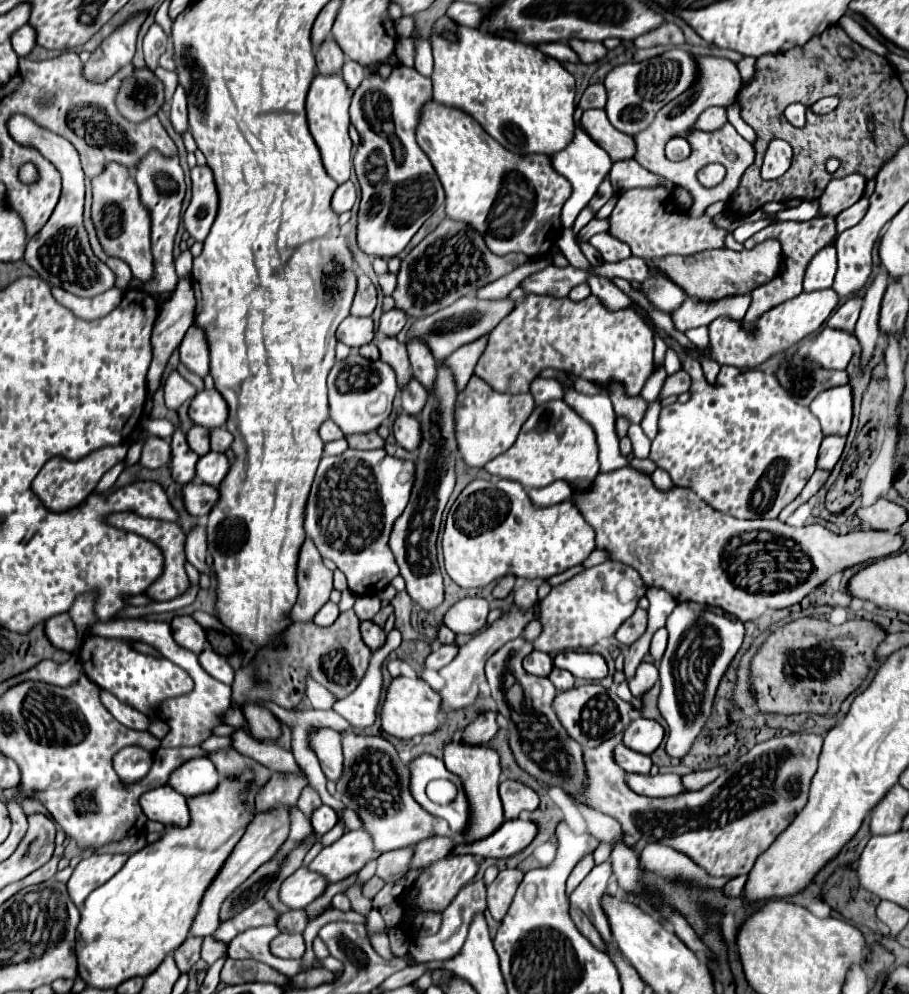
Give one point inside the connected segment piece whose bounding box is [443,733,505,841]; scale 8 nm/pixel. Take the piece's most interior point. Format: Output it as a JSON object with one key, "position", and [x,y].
{"position":[478,766]}

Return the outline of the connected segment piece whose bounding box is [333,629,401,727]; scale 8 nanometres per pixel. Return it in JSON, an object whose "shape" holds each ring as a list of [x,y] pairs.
{"shape":[[[391,629],[387,635],[387,643],[373,653],[373,659],[369,663],[369,669],[359,683],[359,687],[345,699],[337,701],[333,705],[333,711],[337,711],[341,717],[345,717],[351,727],[369,727],[373,725],[377,717],[377,707],[379,707],[379,697],[381,697],[381,663],[383,659],[397,649],[401,643],[401,633],[397,629]]]}

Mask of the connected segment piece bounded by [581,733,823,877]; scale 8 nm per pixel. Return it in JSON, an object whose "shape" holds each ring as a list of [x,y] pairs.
{"shape":[[[793,733],[787,737],[769,739],[765,743],[755,745],[749,753],[741,755],[735,763],[731,763],[729,769],[725,769],[713,783],[705,785],[703,789],[661,799],[637,795],[627,787],[623,769],[613,761],[613,749],[617,743],[619,739],[613,737],[593,749],[583,749],[587,777],[585,793],[581,793],[583,799],[593,805],[593,809],[615,817],[623,825],[623,831],[631,837],[639,837],[641,843],[655,841],[673,847],[691,857],[713,877],[737,877],[749,873],[757,855],[761,855],[775,841],[775,837],[793,821],[793,817],[807,803],[809,781],[817,771],[817,757],[821,753],[823,737],[811,733]]]}

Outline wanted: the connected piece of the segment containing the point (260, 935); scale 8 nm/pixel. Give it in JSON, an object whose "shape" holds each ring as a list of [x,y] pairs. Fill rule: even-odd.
{"shape":[[[273,925],[267,927],[255,927],[247,929],[245,933],[239,933],[233,937],[227,945],[227,955],[231,959],[257,959],[279,973],[285,973],[287,977],[297,975],[301,971],[301,961],[289,961],[289,959],[279,959],[269,951],[269,941],[279,935],[279,931]]]}

